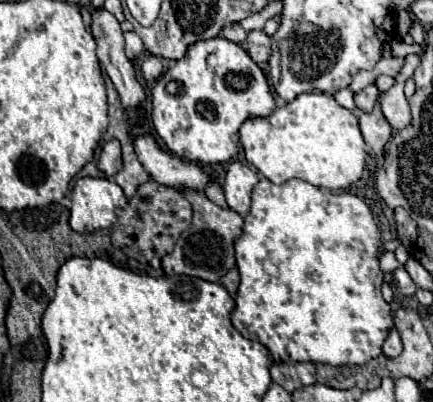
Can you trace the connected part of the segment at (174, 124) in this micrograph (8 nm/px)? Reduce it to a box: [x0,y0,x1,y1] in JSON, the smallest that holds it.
[152,36,276,164]

